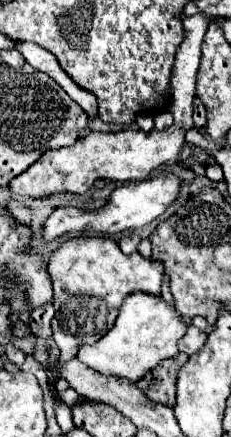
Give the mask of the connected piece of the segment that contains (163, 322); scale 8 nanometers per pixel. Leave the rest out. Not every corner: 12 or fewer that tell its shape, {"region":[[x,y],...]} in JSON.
{"region":[[135,292],[77,358],[137,382],[175,356],[187,326],[163,298]]}

